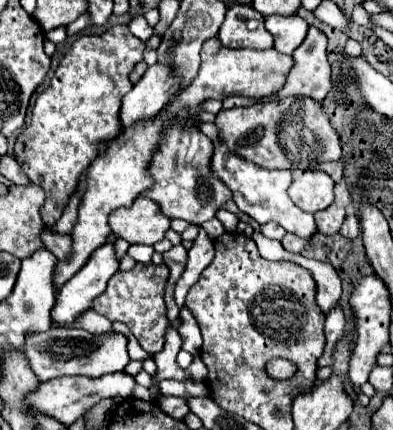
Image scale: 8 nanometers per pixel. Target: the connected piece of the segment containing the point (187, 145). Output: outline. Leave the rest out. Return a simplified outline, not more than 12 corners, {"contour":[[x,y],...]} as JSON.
{"contour":[[166,132],[144,192],[168,218],[202,224],[232,200],[208,176],[212,140]]}

